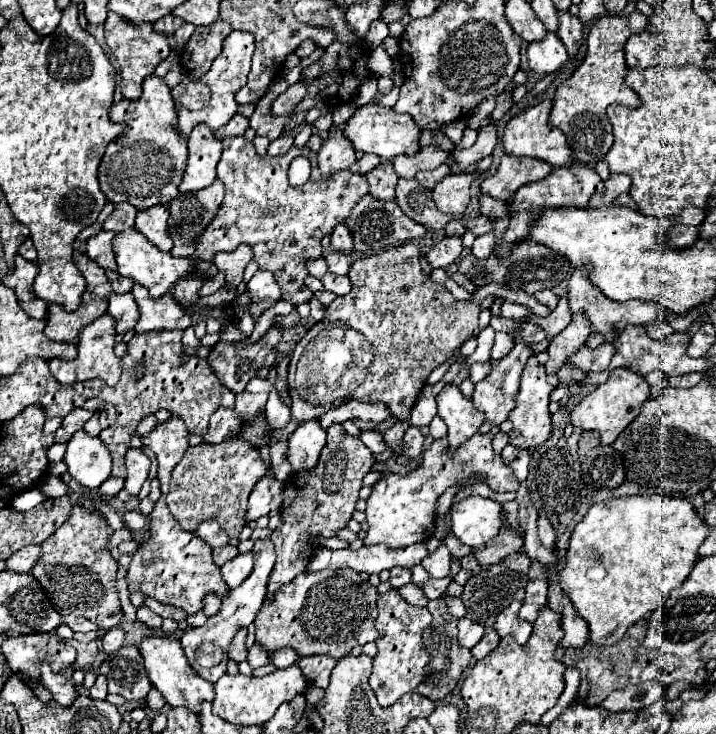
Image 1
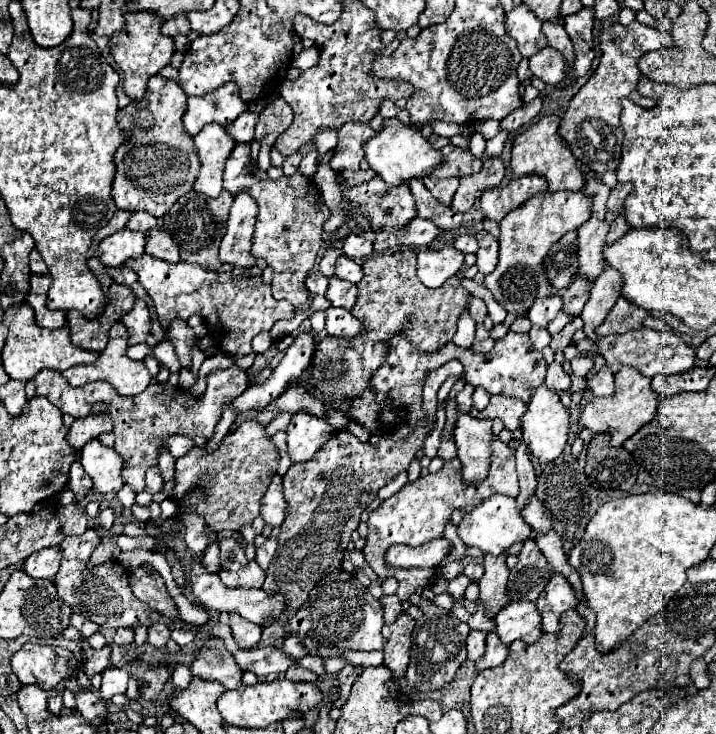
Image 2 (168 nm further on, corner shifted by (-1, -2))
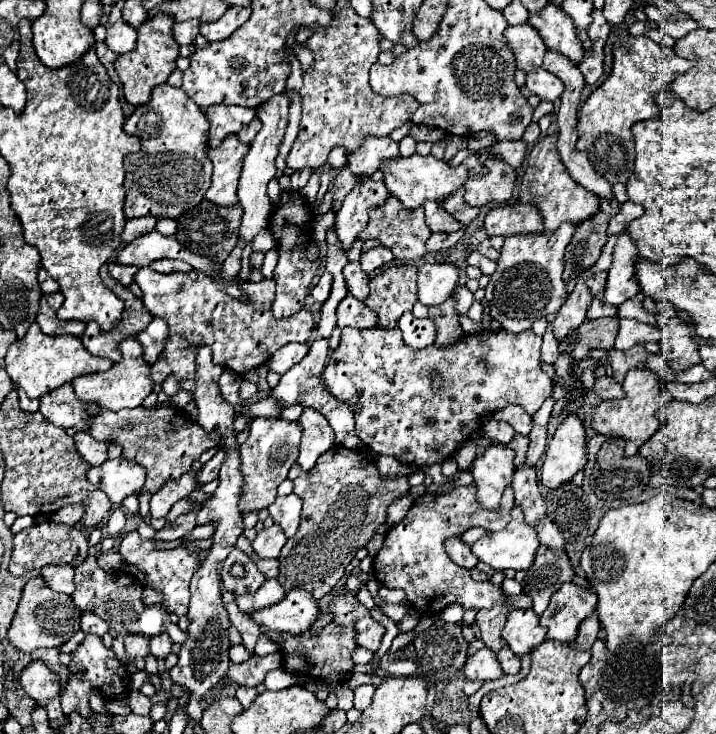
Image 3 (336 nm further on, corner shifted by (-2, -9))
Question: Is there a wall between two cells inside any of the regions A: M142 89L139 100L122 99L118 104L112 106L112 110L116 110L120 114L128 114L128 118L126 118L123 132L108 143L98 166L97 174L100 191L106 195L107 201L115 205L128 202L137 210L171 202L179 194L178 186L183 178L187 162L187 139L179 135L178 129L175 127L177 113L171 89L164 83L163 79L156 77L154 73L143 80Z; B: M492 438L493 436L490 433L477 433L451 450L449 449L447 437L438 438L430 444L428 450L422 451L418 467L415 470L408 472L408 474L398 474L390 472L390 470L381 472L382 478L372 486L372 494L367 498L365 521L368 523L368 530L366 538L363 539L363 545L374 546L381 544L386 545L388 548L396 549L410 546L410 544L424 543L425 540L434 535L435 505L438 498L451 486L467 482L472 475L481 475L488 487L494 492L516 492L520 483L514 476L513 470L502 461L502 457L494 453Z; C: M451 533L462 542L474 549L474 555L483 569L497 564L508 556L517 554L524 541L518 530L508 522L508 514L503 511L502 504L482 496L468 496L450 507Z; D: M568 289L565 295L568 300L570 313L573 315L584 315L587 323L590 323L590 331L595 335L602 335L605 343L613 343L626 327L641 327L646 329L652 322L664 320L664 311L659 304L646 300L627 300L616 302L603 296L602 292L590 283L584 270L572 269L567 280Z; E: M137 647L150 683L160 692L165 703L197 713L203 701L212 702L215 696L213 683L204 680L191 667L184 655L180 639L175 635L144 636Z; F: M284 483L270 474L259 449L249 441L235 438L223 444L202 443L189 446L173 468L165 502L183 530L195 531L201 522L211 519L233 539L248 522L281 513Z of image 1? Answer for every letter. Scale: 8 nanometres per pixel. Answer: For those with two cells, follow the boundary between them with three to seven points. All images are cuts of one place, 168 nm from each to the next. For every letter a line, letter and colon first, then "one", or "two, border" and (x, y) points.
A: one
B: one
C: two, border (503, 511), (500, 514), (501, 524), (497, 533), (481, 548), (474, 550)
D: one
E: one
F: two, border (269, 474), (264, 475), (253, 486), (247, 498), (243, 515), (246, 523)

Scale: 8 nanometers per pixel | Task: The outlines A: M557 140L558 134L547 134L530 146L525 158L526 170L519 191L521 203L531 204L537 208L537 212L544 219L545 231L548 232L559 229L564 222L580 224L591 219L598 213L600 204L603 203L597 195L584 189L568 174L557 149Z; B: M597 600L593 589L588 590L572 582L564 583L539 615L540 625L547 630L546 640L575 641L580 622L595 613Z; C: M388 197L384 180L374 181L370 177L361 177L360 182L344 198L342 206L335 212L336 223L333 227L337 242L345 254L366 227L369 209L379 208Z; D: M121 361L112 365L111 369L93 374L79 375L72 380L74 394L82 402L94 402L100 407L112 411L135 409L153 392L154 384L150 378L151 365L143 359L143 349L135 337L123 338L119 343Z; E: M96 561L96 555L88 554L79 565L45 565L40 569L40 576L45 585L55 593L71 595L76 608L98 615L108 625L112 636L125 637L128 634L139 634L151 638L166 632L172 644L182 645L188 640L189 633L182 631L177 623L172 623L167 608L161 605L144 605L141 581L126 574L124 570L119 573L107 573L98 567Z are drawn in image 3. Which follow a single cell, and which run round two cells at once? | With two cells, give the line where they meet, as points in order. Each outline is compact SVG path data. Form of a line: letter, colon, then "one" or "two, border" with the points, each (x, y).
A: one
B: one
C: one
D: one
E: two, border (73, 565), (74, 587), (71, 594)

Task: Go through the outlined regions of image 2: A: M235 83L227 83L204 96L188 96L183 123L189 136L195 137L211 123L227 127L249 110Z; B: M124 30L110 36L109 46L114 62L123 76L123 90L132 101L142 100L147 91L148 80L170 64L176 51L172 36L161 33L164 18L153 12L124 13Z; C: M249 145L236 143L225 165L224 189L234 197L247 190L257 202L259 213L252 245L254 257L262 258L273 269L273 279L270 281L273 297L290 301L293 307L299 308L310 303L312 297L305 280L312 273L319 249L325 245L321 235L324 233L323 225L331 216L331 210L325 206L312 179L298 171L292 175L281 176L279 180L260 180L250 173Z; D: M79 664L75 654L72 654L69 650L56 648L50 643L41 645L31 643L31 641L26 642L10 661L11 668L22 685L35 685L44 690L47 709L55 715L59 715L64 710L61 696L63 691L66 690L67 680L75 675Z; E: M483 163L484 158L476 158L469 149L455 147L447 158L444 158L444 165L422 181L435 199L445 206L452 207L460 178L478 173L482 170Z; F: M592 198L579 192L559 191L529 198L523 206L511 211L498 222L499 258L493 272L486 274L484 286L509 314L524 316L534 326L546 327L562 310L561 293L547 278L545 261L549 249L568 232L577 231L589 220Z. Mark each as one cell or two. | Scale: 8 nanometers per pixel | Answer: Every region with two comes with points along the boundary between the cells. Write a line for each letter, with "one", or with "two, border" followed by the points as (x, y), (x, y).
A: one
B: one
C: one
D: one
E: two, border (430, 177), (456, 176), (459, 179)
F: two, border (560, 293), (539, 297), (527, 310), (527, 313)

